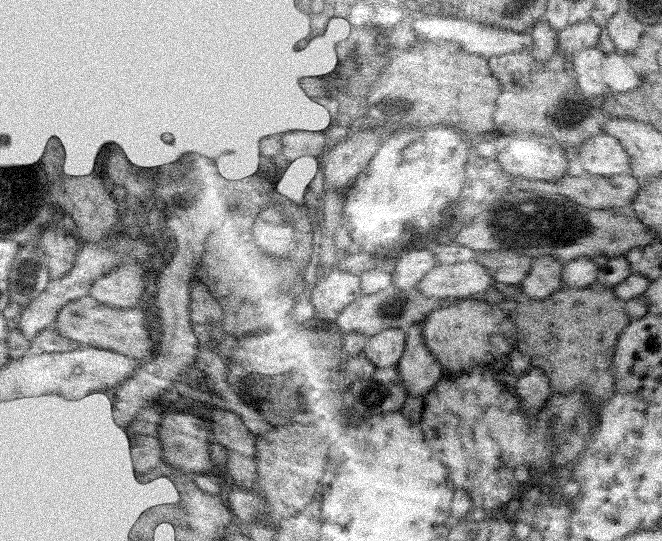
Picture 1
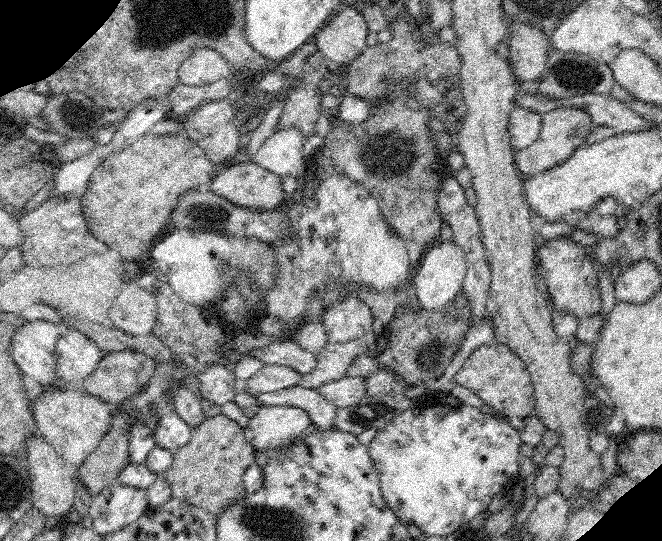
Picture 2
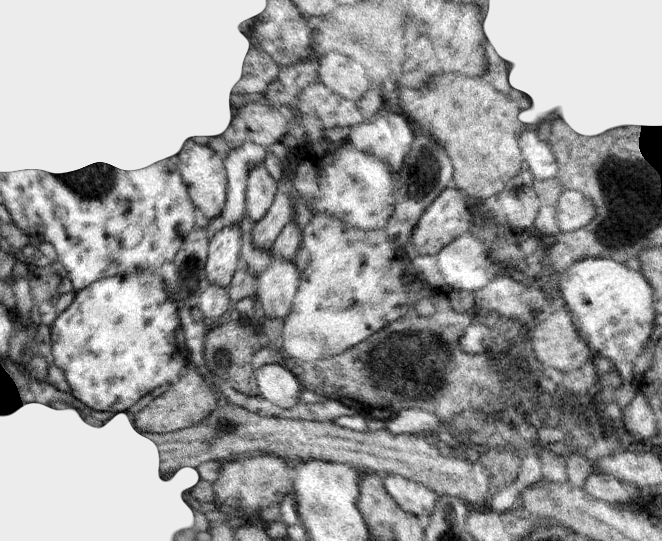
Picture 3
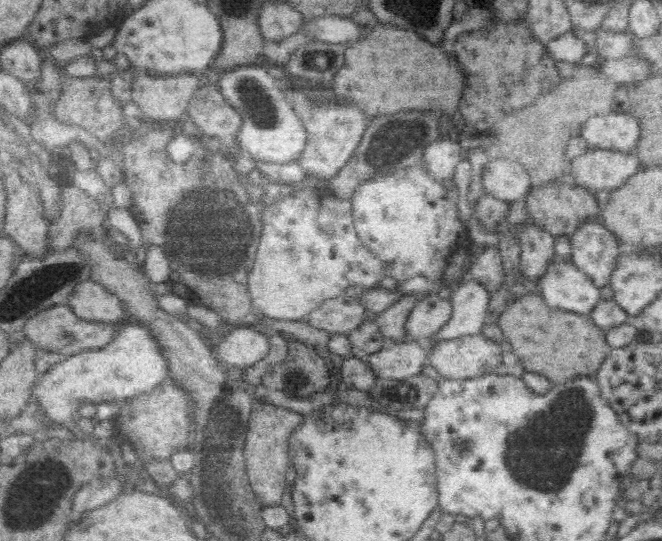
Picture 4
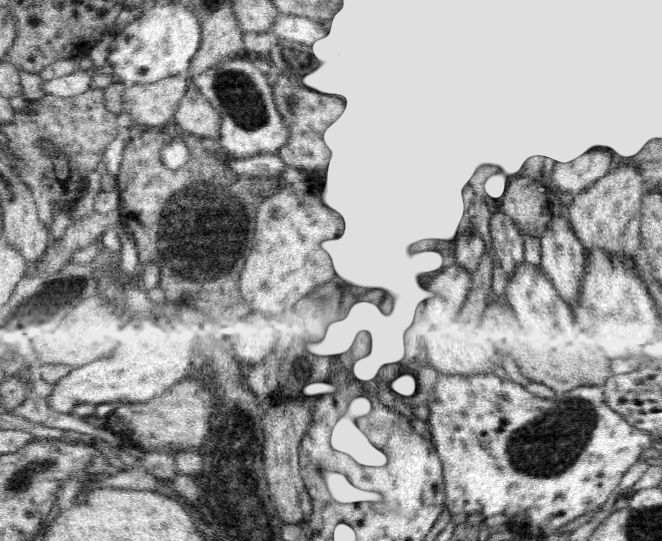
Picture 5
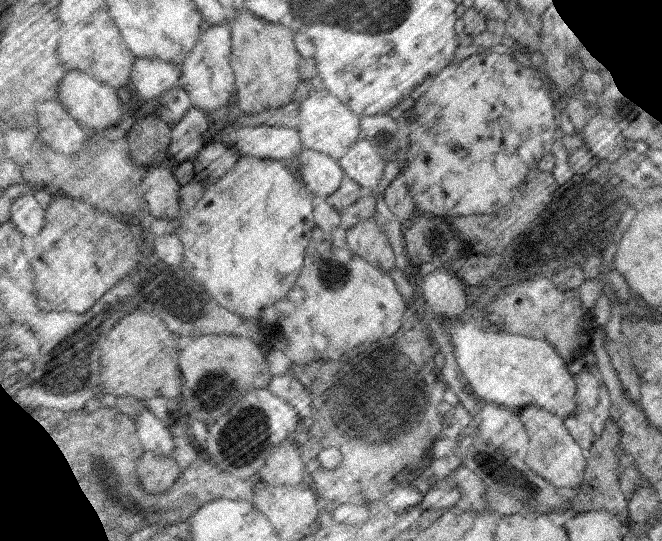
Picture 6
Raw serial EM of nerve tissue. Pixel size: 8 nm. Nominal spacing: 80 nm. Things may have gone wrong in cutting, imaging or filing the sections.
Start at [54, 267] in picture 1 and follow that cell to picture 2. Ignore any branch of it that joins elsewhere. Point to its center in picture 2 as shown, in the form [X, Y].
[529, 47]

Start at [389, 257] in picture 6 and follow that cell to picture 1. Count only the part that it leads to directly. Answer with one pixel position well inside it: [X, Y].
[331, 295]

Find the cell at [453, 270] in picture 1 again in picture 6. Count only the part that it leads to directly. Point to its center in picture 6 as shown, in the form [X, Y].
[322, 175]

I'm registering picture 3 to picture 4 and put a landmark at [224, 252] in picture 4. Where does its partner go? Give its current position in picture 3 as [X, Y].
[378, 364]

